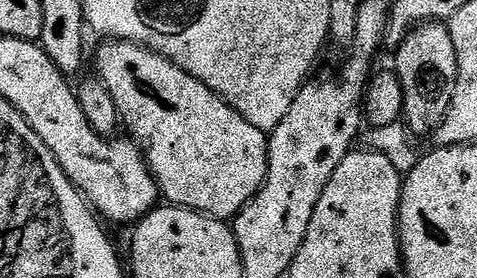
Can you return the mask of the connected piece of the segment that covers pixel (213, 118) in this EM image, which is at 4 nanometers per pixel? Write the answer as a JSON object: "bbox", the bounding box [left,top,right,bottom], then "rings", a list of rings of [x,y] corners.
{"bbox":[96,41,269,221],"rings":[[[124,41],[102,42],[102,47],[97,51],[97,72],[96,78],[100,80],[102,86],[107,89],[107,93],[111,95],[111,101],[115,103],[115,109],[119,116],[120,122],[130,131],[128,134],[135,140],[137,146],[141,149],[145,156],[145,162],[148,164],[149,172],[156,181],[160,194],[165,195],[170,204],[175,207],[187,207],[191,211],[199,211],[203,215],[211,215],[215,219],[222,221],[232,220],[244,209],[258,191],[265,185],[265,179],[269,175],[269,135],[266,132],[255,129],[253,125],[248,123],[233,107],[224,101],[213,91],[207,89],[205,85],[198,82],[197,79],[191,78],[184,70],[174,66],[172,62],[156,55],[152,51],[146,50],[143,45],[134,43],[126,43]]]}

